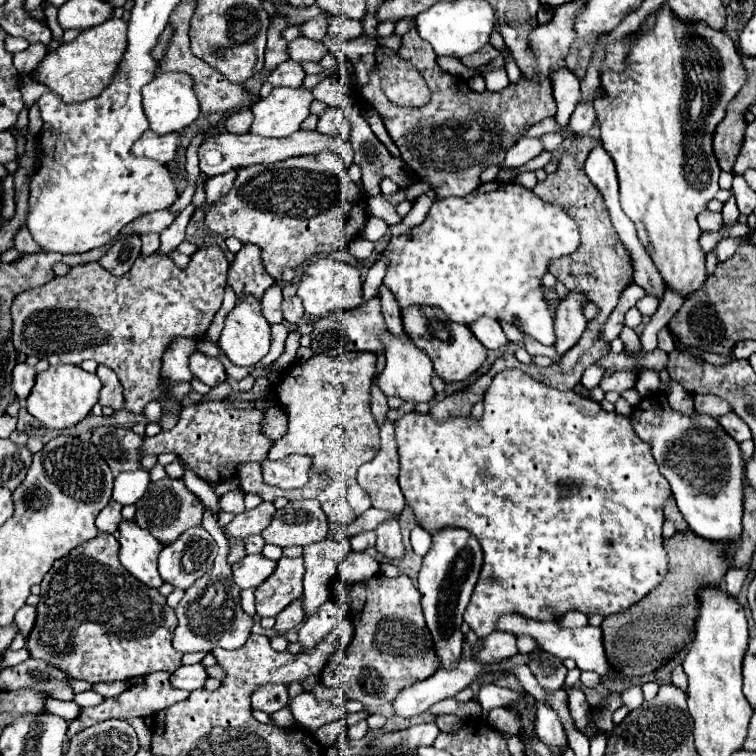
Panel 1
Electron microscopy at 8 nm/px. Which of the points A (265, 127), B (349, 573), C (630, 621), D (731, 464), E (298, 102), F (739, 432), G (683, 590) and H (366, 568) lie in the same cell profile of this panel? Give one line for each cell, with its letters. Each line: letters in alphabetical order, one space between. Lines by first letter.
A E
B H
C G
D
F

